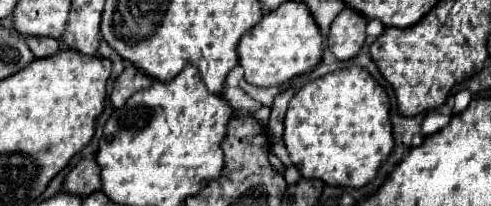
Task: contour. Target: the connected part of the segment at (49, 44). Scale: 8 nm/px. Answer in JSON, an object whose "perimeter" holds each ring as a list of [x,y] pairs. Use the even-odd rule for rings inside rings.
{"perimeter":[[[26,38],[32,54],[36,58],[46,58],[46,56],[52,56],[58,52],[60,44],[56,38]]]}

